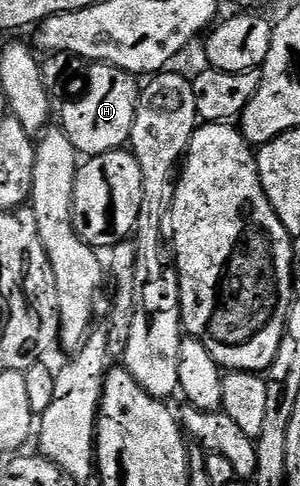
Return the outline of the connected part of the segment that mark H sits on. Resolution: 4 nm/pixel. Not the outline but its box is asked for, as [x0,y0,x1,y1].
[59,64,139,155]

